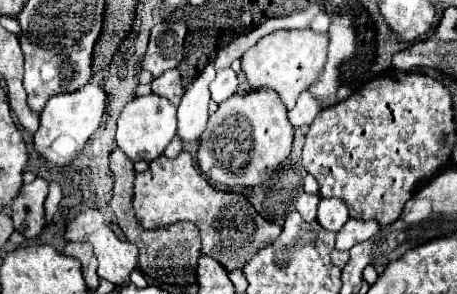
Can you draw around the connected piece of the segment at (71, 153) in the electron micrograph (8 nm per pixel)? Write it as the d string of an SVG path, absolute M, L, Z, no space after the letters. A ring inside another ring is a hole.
M86 84L82 90L70 94L52 96L40 114L40 128L34 134L34 148L40 158L50 166L70 166L82 152L88 138L98 130L106 110L106 98L106 92L94 84Z

